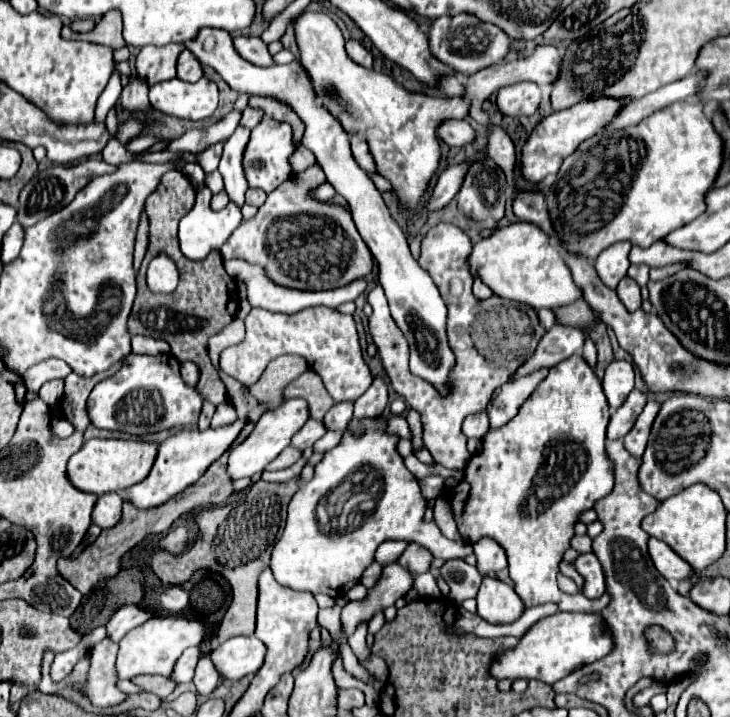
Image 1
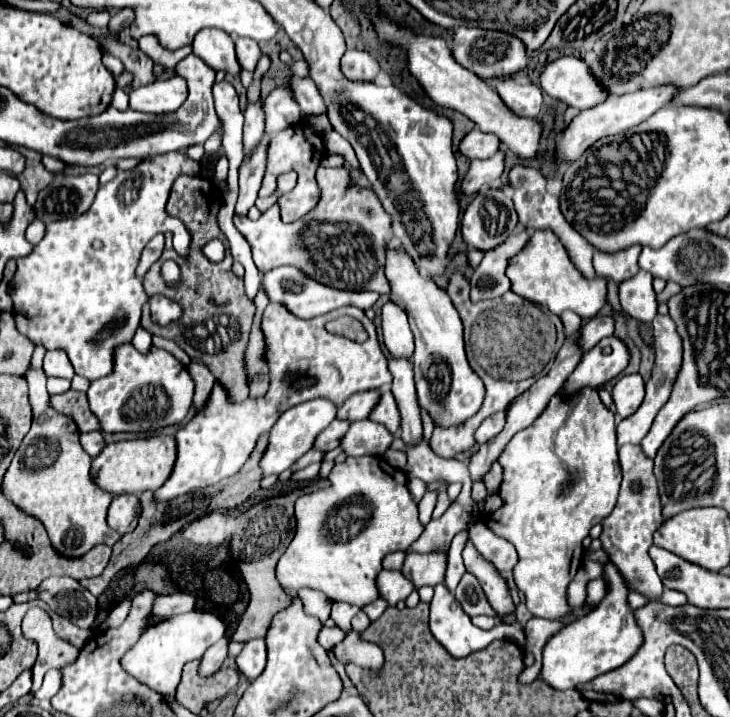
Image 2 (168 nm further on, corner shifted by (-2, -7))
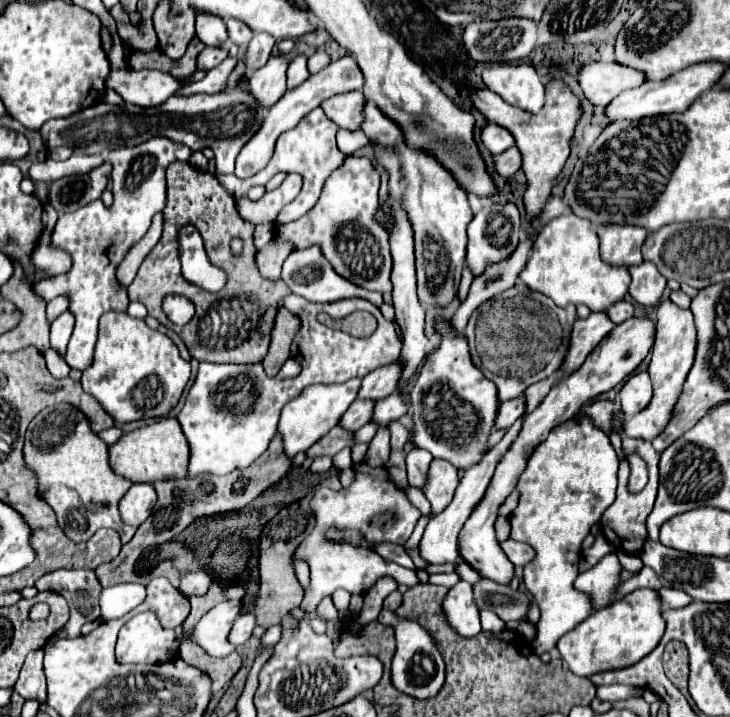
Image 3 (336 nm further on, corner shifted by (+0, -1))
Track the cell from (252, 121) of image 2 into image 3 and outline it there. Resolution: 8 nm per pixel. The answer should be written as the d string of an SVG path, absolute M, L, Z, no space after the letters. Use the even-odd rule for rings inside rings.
M276 55L250 75L250 95L262 109L270 109L286 93L286 69L286 59Z

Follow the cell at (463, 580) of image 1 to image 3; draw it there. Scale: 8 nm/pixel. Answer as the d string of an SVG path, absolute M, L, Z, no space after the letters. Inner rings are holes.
M480 579L472 585L474 589L474 603L478 609L492 609L502 621L512 621L526 617L526 609L530 597L520 591L512 591L510 587L496 585L490 579Z

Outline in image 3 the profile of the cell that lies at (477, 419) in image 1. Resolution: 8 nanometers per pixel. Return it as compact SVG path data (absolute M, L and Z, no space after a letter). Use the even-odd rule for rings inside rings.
M522 397L500 403L496 419L494 419L494 429L506 429L506 427L510 427L520 415L524 415L524 399Z

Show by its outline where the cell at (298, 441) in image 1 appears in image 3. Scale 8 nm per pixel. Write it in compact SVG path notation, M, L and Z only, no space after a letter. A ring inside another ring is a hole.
M356 399L356 401L350 405L350 409L340 417L338 427L346 429L346 431L356 431L356 429L360 429L364 423L370 421L372 407L374 407L374 401Z

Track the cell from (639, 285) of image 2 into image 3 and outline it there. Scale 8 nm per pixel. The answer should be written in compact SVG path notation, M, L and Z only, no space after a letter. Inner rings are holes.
M642 263L638 267L630 267L632 283L628 287L628 295L640 303L642 307L654 307L660 303L660 297L666 289L666 279L658 273L654 263Z

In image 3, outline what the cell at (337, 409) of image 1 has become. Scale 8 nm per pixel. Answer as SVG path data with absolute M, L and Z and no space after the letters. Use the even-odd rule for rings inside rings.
M398 363L378 367L378 371L372 371L362 379L358 399L384 399L394 391L394 383L398 383Z

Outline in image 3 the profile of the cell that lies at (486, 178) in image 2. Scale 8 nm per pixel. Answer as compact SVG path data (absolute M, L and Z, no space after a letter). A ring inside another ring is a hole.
M510 147L506 149L504 153L500 155L494 155L494 169L500 177L510 177L514 175L518 169L520 169L520 157L518 157L518 151L516 147Z

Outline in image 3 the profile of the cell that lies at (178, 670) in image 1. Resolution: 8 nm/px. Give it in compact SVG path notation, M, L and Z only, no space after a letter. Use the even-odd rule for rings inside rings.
M244 613L244 615L240 615L240 617L234 621L234 625L232 625L230 633L228 633L228 641L230 641L232 645L242 645L242 643L250 637L254 625L256 625L256 623L254 623L254 613Z

